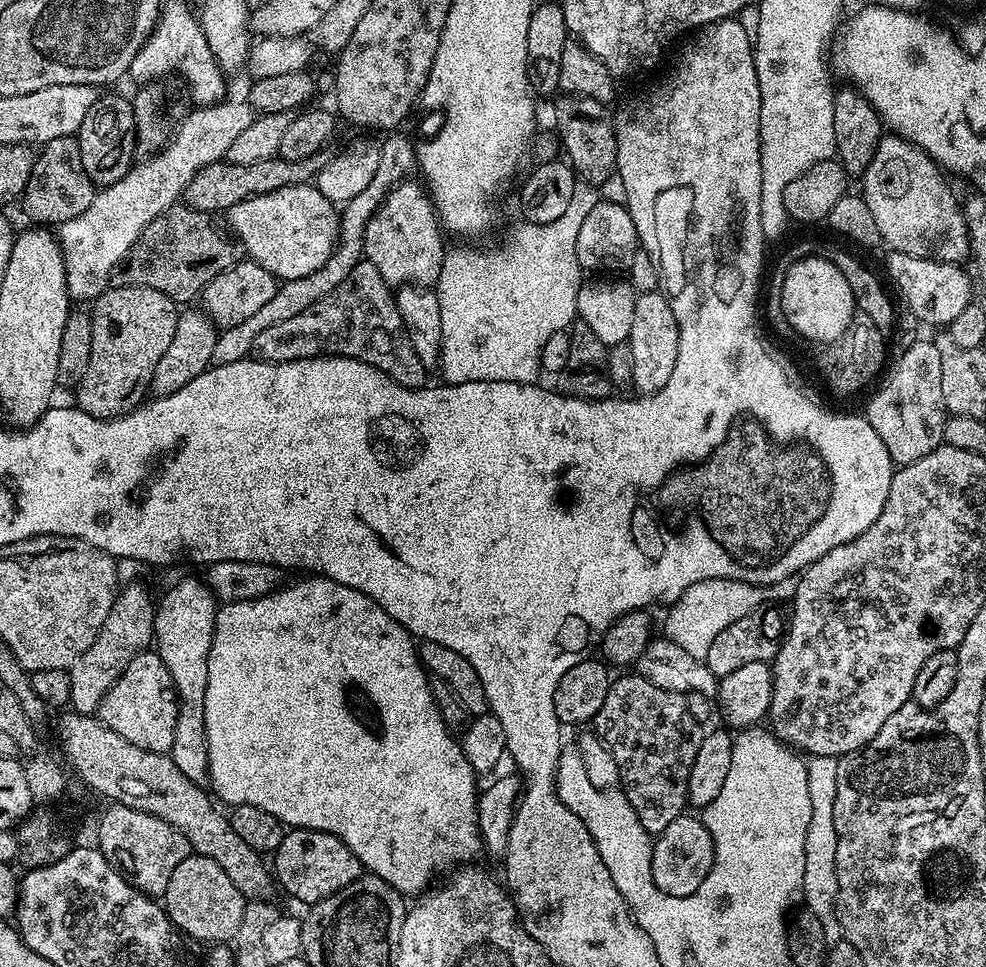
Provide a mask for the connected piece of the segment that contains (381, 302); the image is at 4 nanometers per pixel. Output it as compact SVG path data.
M361 259L360 263L354 266L354 270L350 270L347 278L334 291L326 294L326 298L314 302L314 306L302 310L302 314L298 314L295 318L290 318L287 322L278 322L275 326L262 330L262 334L254 338L252 352L255 359L266 360L269 364L281 364L311 356L345 356L382 370L382 374L386 374L403 388L423 388L426 384L425 366L422 362L418 362L414 346L410 346L410 338L398 314L393 289L388 287L382 274L378 274L378 266L365 259Z

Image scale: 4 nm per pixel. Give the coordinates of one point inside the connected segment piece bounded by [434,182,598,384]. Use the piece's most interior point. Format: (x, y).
(499, 308)

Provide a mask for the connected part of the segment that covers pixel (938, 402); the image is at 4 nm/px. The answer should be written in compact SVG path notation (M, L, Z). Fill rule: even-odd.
M919 338L899 355L896 365L887 369L884 385L869 398L866 419L870 426L874 426L874 434L882 438L882 446L886 446L893 465L903 466L918 462L918 458L926 458L930 450L941 444L944 423L950 413L942 402L940 347L931 339Z

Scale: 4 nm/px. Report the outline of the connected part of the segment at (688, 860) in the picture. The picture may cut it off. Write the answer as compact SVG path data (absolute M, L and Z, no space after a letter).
M685 814L674 818L652 845L652 878L655 891L665 896L689 896L704 885L706 874L714 866L714 842L699 815Z

